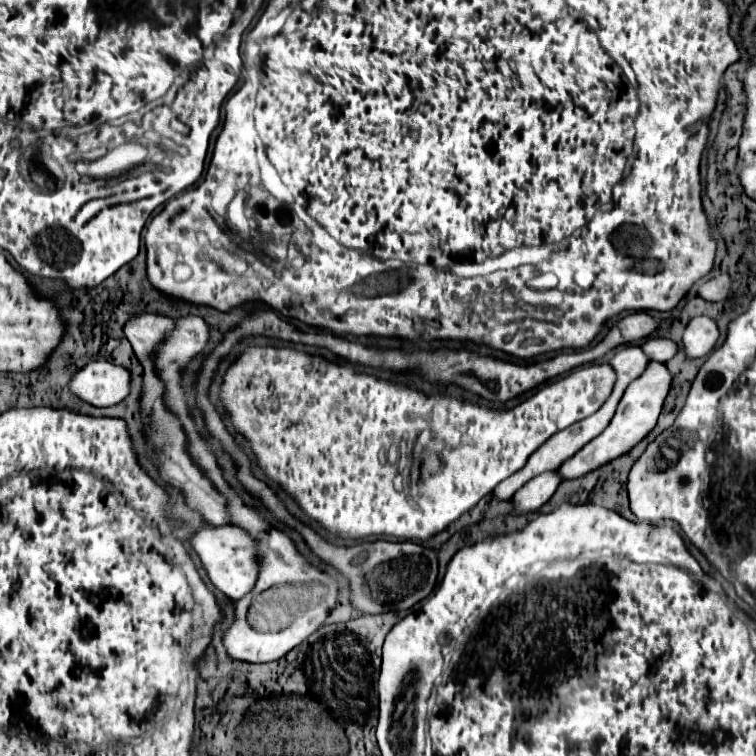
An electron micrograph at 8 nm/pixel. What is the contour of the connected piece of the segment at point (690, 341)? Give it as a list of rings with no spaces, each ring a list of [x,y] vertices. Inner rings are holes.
[[[701,315],[689,321],[683,335],[683,345],[689,357],[705,357],[715,349],[717,339],[719,339],[717,323],[711,317]]]

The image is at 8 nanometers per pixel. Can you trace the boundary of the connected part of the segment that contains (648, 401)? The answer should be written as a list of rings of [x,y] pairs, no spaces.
[[[651,361],[647,365],[645,373],[627,387],[619,407],[617,407],[617,413],[611,419],[611,425],[607,425],[607,429],[599,437],[595,437],[595,441],[591,441],[591,445],[585,445],[579,453],[575,453],[575,457],[567,459],[561,465],[559,473],[563,475],[563,479],[581,477],[581,475],[601,467],[603,463],[609,463],[609,461],[617,459],[619,455],[629,453],[639,441],[643,441],[651,433],[651,429],[657,425],[657,417],[661,413],[663,401],[665,401],[665,397],[667,397],[667,393],[671,389],[671,379],[673,377],[671,377],[669,369],[663,363],[653,363]]]

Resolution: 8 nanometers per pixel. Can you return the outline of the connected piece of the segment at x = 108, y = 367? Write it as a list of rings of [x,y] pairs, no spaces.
[[[91,361],[75,377],[71,391],[95,407],[111,407],[123,401],[131,389],[131,373],[109,361]]]

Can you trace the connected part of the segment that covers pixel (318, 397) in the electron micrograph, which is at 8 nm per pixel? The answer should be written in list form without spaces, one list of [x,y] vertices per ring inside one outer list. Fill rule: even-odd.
[[[274,346],[261,348],[247,347],[228,368],[221,386],[221,401],[236,430],[249,442],[256,463],[267,471],[269,479],[279,481],[309,517],[343,539],[373,535],[397,539],[433,537],[491,493],[503,479],[521,469],[529,455],[553,433],[593,415],[607,401],[617,379],[607,363],[585,365],[563,379],[547,383],[515,409],[495,411],[451,397],[425,397],[403,385],[379,381],[371,375],[355,373],[353,367],[335,365],[301,351],[275,349]],[[389,435],[393,441],[397,441],[397,437],[415,437],[409,495],[395,489],[393,465],[381,465],[379,451],[387,455],[391,447]]]

